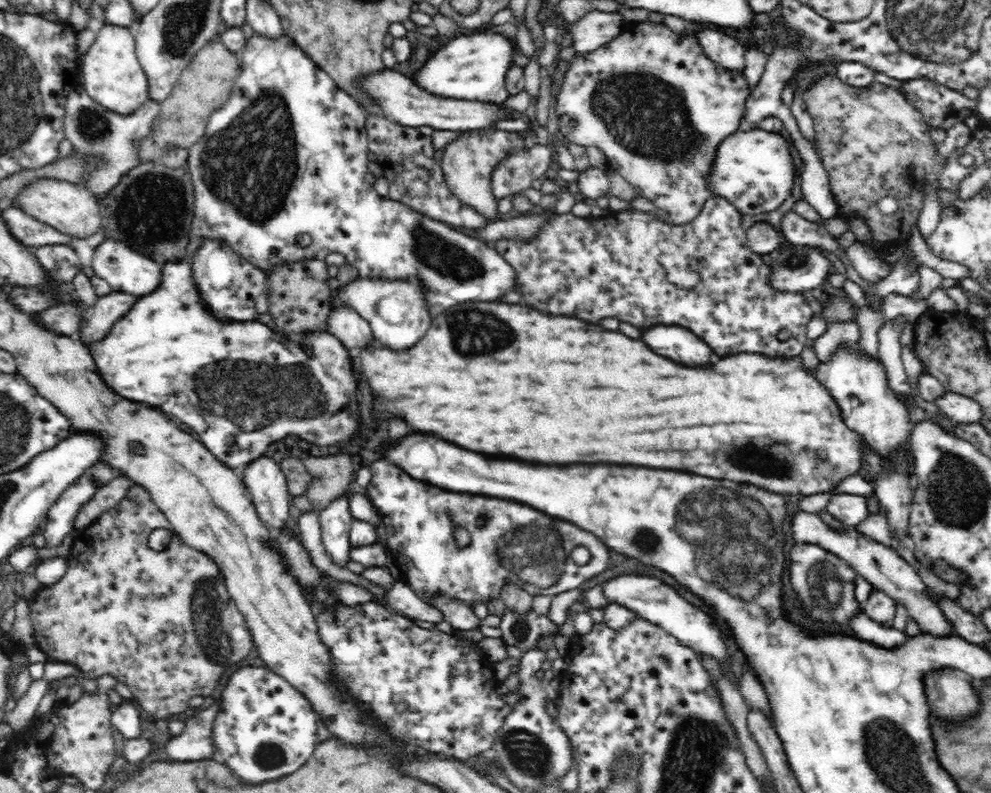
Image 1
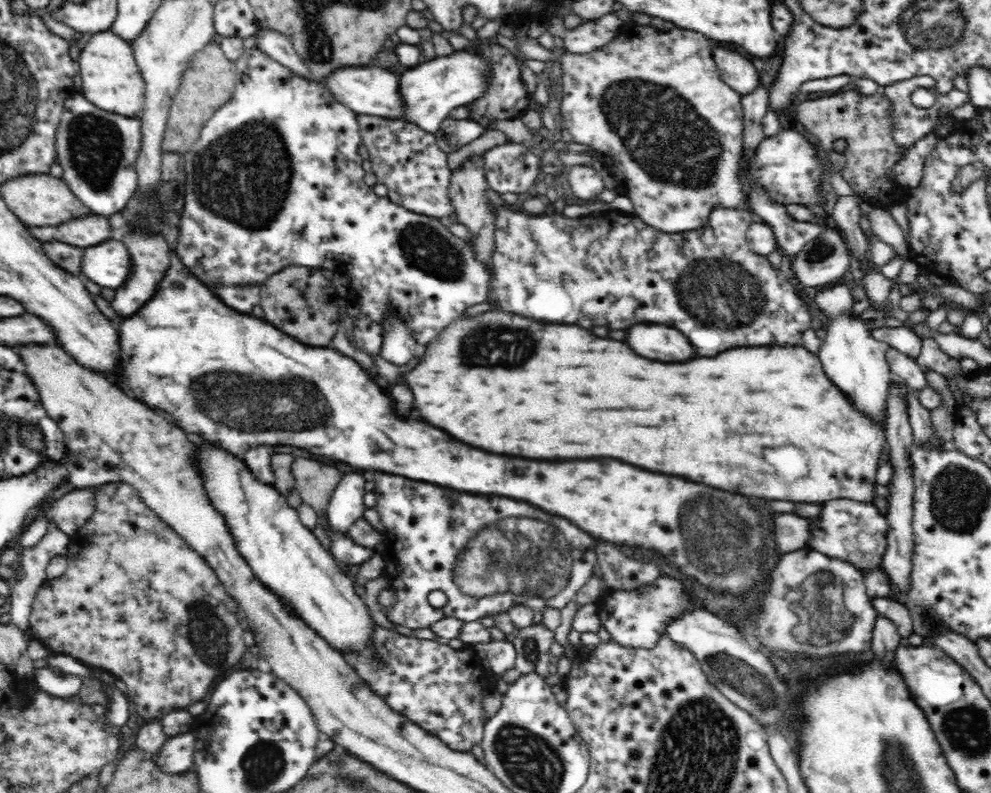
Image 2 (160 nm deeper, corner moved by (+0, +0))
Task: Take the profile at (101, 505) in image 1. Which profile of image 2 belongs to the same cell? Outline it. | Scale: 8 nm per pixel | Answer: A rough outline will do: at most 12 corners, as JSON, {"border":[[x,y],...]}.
{"border":[[94,487],[68,488],[45,509],[72,536],[95,511]]}

